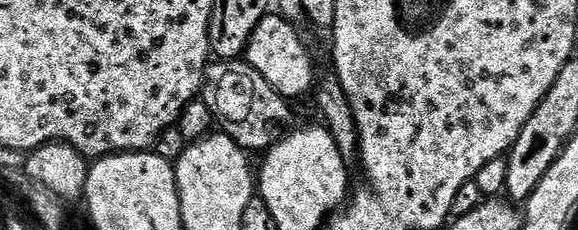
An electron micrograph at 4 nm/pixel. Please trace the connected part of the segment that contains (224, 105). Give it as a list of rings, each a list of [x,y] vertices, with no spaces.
[[[215,60],[203,77],[201,99],[217,119],[222,133],[229,135],[242,150],[266,152],[292,129],[292,103],[282,98],[246,60]]]

